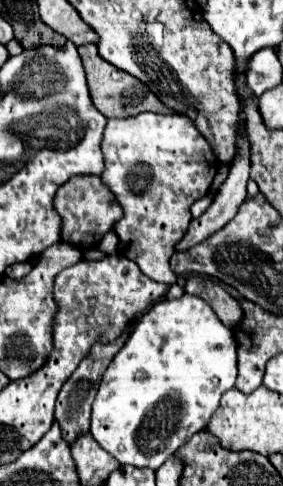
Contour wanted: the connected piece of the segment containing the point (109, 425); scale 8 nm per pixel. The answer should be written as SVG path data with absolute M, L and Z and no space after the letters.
M198 296L160 300L136 322L124 348L112 358L92 404L90 434L120 464L158 470L188 438L206 428L224 392L236 382L236 340L214 310Z

